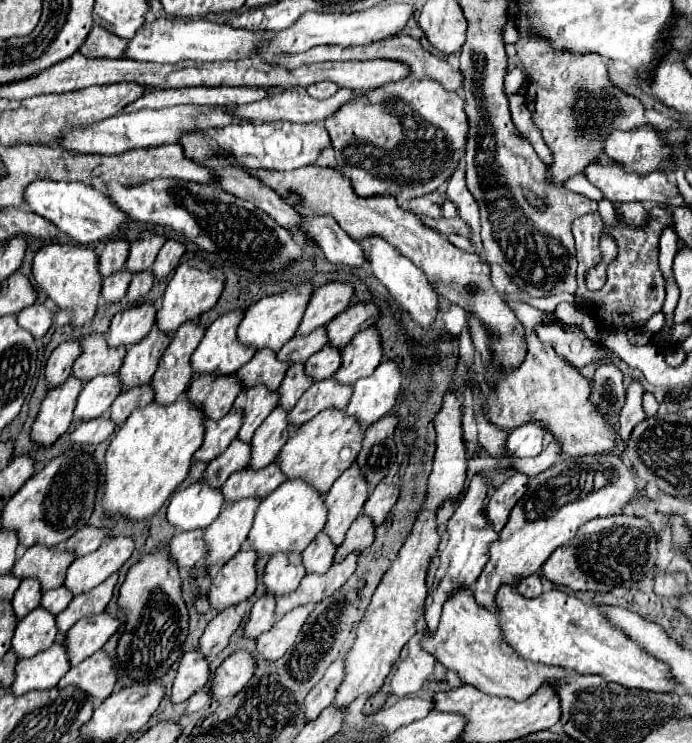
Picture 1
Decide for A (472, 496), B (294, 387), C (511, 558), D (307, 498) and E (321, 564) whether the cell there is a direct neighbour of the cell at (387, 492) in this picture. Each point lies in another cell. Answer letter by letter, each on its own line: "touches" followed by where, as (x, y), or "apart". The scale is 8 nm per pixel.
A: apart
B: apart
C: apart
D: apart
E: apart

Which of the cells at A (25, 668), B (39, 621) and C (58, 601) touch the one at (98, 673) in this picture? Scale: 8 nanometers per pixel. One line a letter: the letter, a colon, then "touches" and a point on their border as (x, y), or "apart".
A: touches (63, 676)
B: apart
C: apart

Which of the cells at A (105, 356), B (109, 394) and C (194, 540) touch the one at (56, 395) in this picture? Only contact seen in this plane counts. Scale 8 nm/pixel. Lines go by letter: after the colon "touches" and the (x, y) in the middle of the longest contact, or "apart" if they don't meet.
A: touches (78, 379)
B: touches (76, 400)
C: apart

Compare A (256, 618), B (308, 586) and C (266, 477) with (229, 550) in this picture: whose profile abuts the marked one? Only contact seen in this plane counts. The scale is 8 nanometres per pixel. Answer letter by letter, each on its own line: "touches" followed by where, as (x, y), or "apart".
A: apart
B: apart
C: touches (244, 498)

